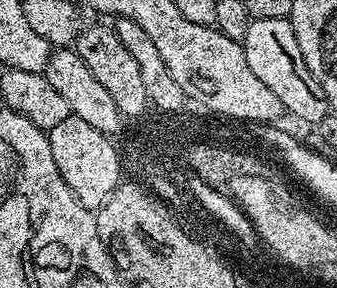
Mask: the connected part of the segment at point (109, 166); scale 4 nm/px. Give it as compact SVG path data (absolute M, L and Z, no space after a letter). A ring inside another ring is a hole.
M70 114L63 122L51 126L47 130L49 137L49 158L55 162L55 170L63 174L63 182L71 186L71 194L79 198L83 207L96 210L111 198L111 190L115 190L123 182L121 166L123 156L113 145L114 141L105 136L95 126L83 122L83 118Z

